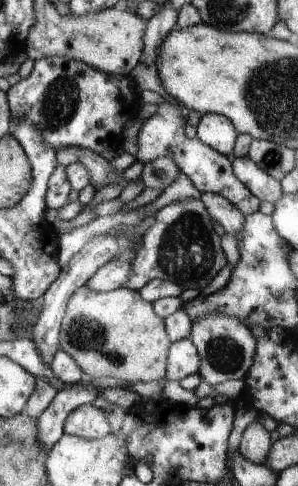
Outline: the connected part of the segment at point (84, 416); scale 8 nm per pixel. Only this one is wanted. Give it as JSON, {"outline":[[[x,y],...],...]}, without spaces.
{"outline":[[[82,404],[68,415],[63,430],[71,436],[96,440],[110,434],[110,421],[104,409]]]}

